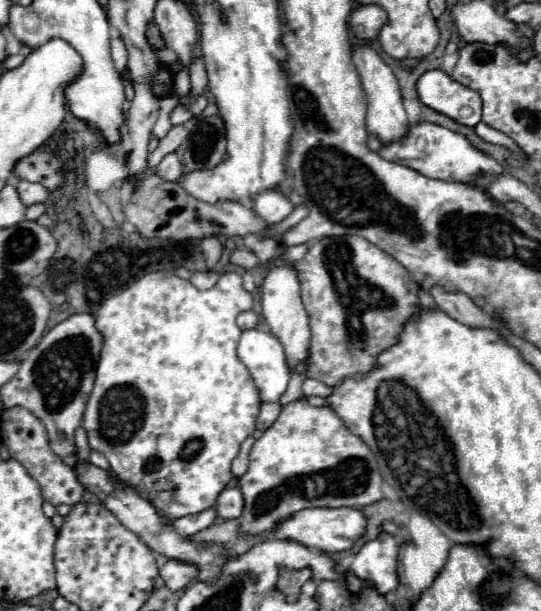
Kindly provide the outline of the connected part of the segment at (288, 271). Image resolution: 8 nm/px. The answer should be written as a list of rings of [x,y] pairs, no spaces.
[[[291,265],[273,267],[267,273],[263,287],[261,287],[261,305],[263,305],[263,317],[269,329],[273,331],[273,335],[281,339],[289,365],[293,367],[293,363],[305,359],[307,347],[309,347],[309,319],[307,319],[307,311],[301,301],[301,283],[299,283],[295,267]]]

